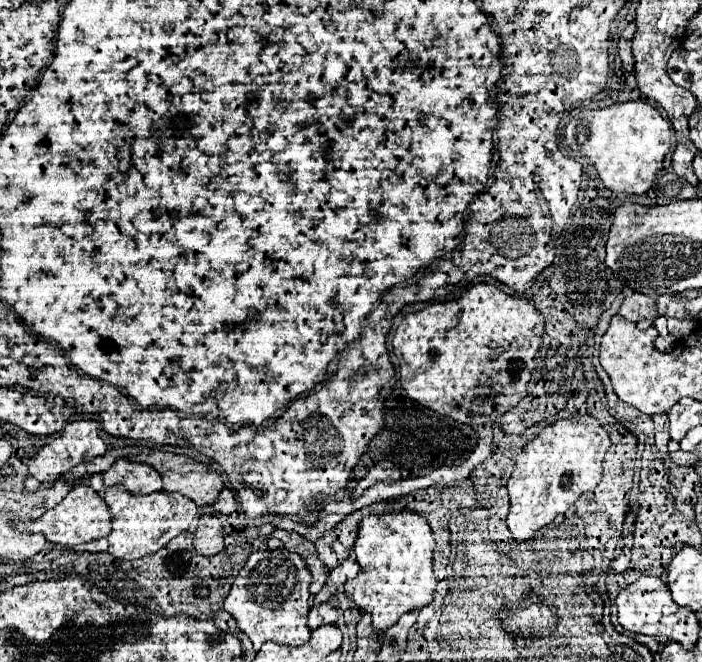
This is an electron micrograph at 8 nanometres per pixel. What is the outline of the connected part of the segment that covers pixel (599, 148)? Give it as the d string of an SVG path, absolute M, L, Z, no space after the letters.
M627 101L627 103L611 105L611 107L605 107L605 109L581 111L565 127L565 141L573 151L583 153L593 161L593 165L595 165L595 169L597 169L597 173L599 173L599 177L601 177L601 181L605 183L607 189L619 191L619 193L643 195L651 189L651 185L655 181L655 175L661 169L663 157L667 155L667 151L671 147L671 125L649 103Z

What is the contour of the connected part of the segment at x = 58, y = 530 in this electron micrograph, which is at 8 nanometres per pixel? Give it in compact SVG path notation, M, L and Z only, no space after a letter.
M75 485L61 503L57 503L53 509L49 509L47 513L43 513L39 519L33 521L13 521L13 527L17 531L25 531L25 533L43 533L47 537L47 541L57 543L57 545L79 545L79 543L87 543L93 539L101 539L109 533L109 509L105 507L105 501L87 485Z

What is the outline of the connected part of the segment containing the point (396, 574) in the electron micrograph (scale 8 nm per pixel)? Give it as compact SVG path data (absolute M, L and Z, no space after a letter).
M401 511L401 513L383 515L383 517L377 517L377 515L363 517L359 535L355 541L355 557L357 557L361 571L355 579L345 583L345 595L359 609L363 609L365 613L371 615L373 629L377 633L383 633L389 627L393 627L403 613L421 609L433 601L433 593L435 593L435 577L433 577L433 569L431 569L433 549L435 549L435 539L433 539L431 527L423 515L417 515L411 511Z

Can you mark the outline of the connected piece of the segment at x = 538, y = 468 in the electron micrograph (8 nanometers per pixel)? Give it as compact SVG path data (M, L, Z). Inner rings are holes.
M575 415L547 425L537 439L525 445L507 481L511 497L507 525L513 539L517 543L533 539L539 529L549 525L557 515L563 515L583 493L593 491L601 481L601 463L609 447L607 431L591 415Z

